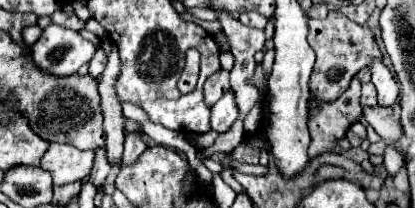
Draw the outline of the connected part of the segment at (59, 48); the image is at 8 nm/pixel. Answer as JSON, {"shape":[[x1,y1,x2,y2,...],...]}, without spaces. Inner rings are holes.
{"shape":[[49,24,31,46,31,54,41,70,55,76,69,76,93,58,95,46,75,30]]}

